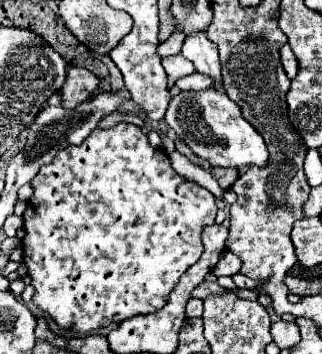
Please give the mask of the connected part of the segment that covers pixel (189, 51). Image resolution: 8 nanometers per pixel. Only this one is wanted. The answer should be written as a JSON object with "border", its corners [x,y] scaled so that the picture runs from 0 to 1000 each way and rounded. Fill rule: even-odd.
{"border":[[[634,90],[596,96],[571,113],[565,158],[602,181],[609,203],[652,215],[665,226],[671,254],[689,254],[689,209],[683,209],[689,192],[683,192],[677,136],[634,102]]]}

